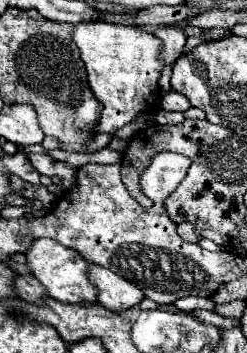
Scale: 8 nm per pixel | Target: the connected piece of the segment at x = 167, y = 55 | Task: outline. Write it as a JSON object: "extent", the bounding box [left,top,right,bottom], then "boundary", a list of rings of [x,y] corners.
{"extent":[155,27,185,65],"boundary":[[[159,27],[155,31],[155,37],[159,37],[163,41],[163,49],[159,59],[165,65],[171,65],[175,59],[179,59],[179,55],[183,53],[183,45],[185,45],[185,35],[181,33],[179,27]]]}

